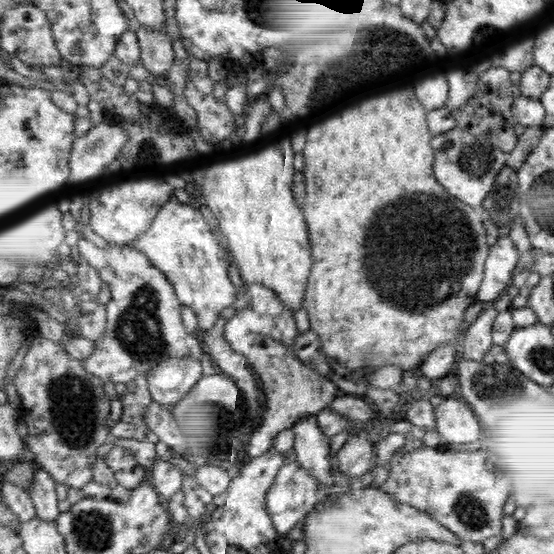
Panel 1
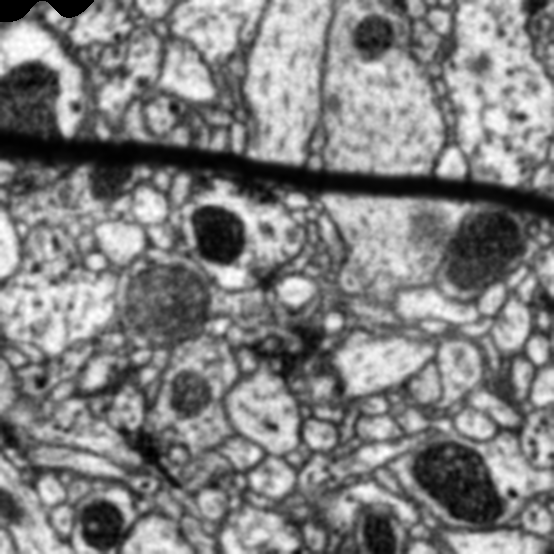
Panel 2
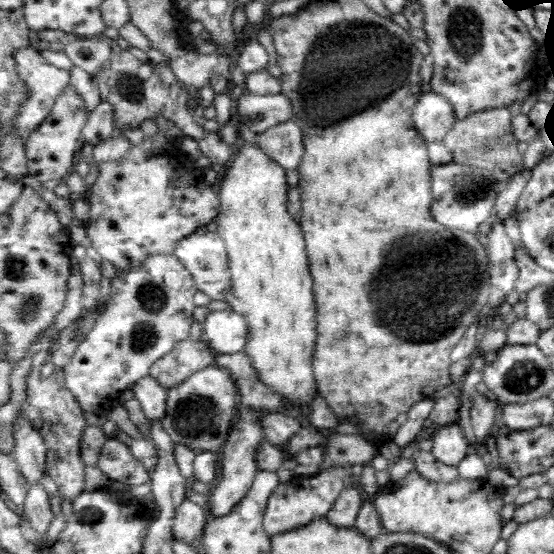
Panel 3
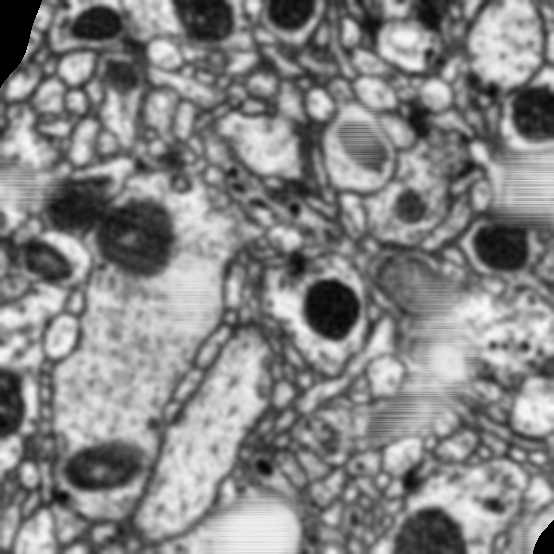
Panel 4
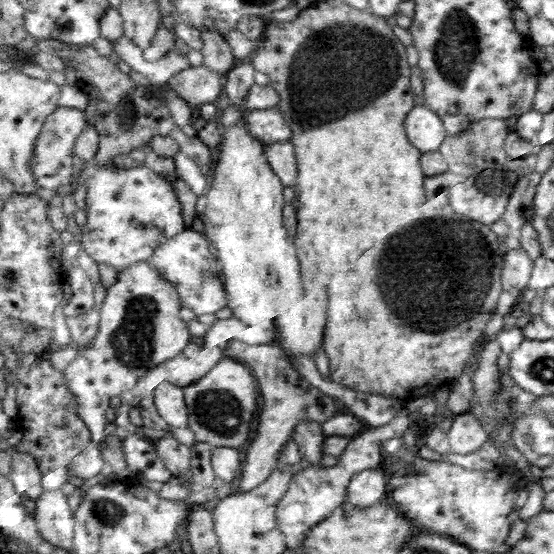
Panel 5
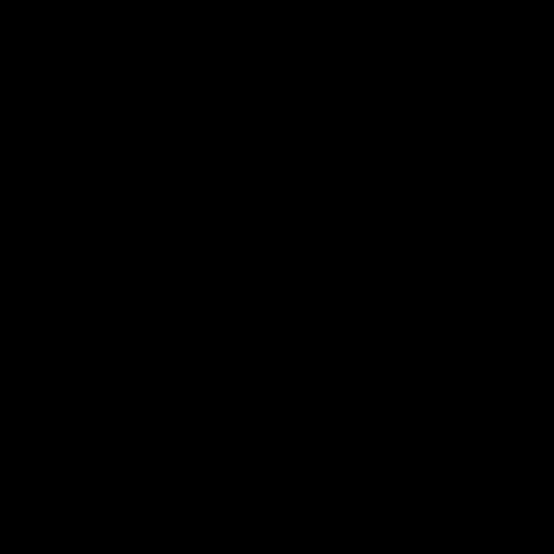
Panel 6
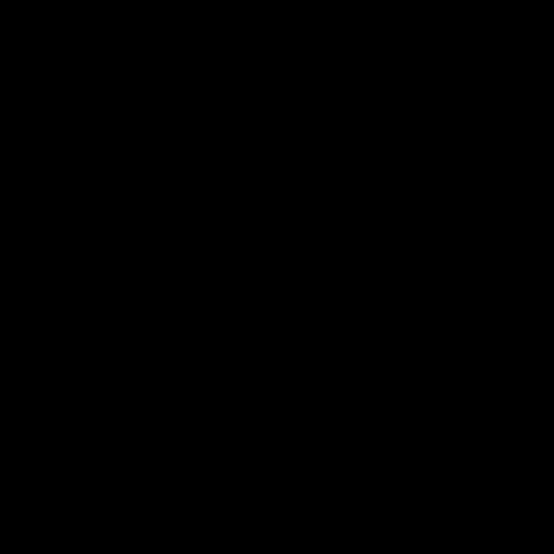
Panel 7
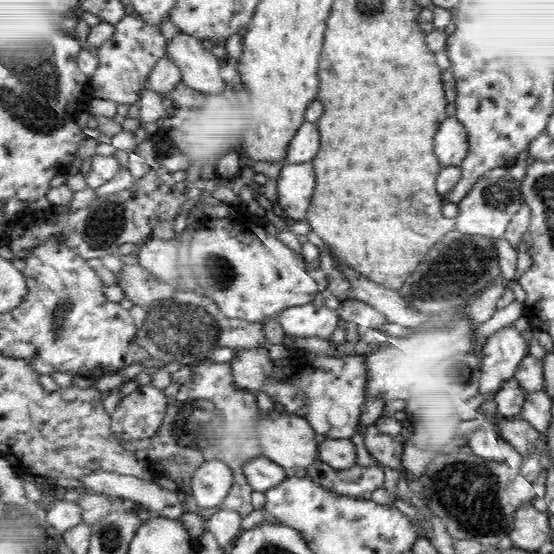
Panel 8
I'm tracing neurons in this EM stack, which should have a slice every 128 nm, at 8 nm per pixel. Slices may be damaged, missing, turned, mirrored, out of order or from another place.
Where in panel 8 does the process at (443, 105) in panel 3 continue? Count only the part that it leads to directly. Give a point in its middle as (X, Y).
(451, 142)

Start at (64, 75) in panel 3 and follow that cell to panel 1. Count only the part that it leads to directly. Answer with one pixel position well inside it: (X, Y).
(22, 147)

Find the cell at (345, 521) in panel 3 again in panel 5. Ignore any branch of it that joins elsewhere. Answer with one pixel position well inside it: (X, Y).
(369, 487)

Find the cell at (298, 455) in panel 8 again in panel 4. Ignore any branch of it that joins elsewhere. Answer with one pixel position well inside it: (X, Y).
(358, 157)

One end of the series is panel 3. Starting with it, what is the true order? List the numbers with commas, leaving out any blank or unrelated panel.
3, 5, 1, 4, 2, 8

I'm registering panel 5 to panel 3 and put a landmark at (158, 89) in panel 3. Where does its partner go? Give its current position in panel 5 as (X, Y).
(146, 97)

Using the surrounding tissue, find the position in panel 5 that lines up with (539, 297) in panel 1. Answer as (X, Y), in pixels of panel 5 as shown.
(553, 314)

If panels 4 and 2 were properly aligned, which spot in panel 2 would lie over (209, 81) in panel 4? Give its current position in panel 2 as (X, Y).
(419, 417)

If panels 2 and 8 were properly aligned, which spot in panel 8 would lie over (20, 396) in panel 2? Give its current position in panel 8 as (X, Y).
(28, 411)

